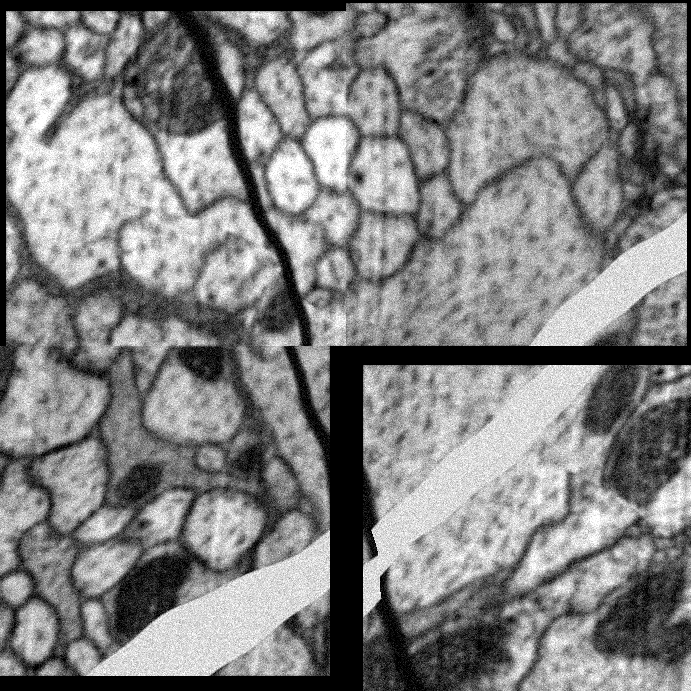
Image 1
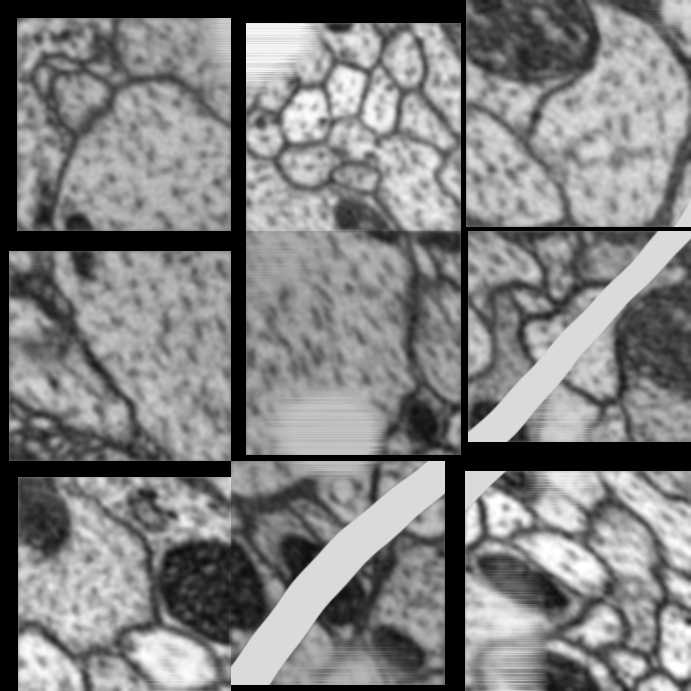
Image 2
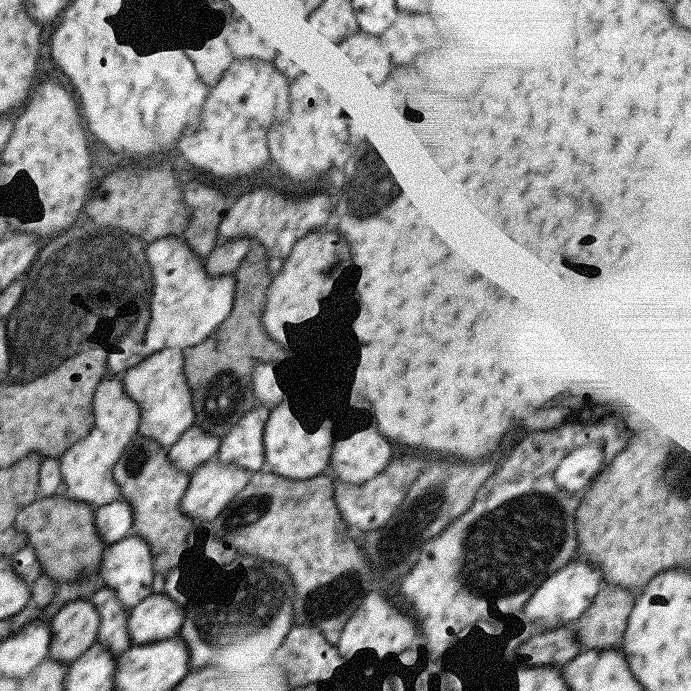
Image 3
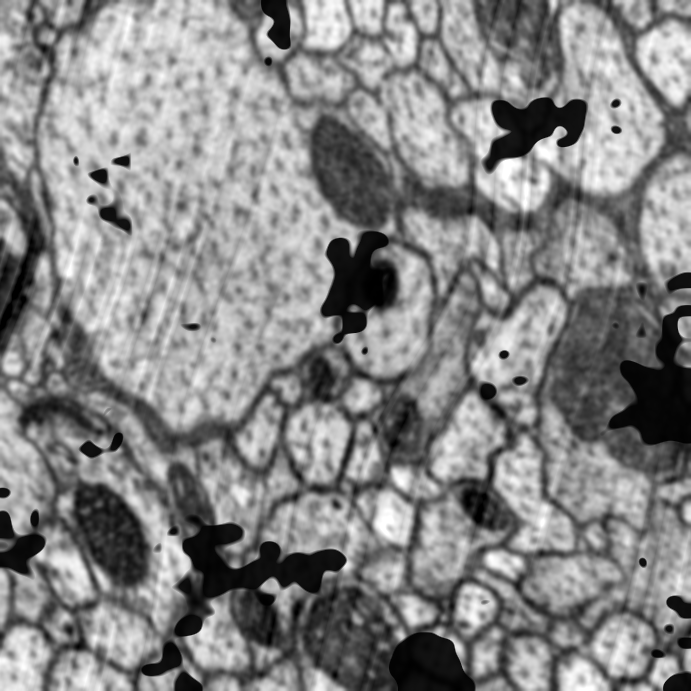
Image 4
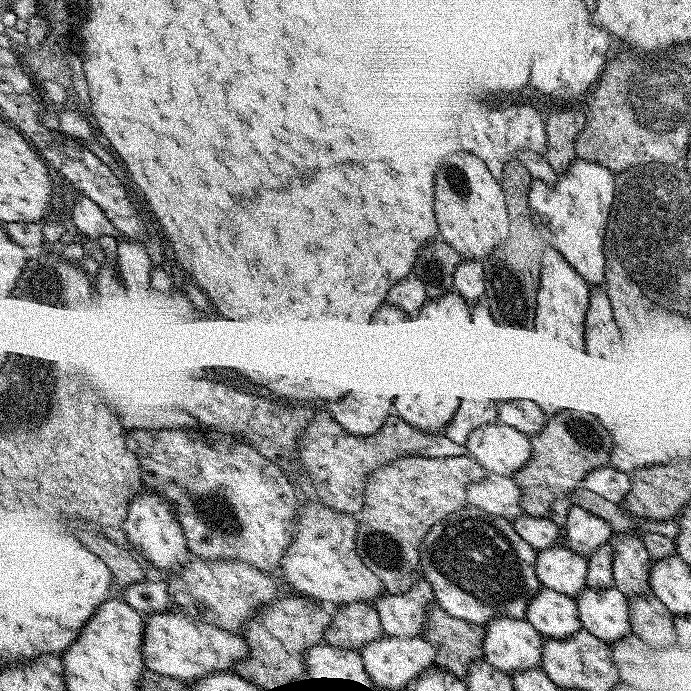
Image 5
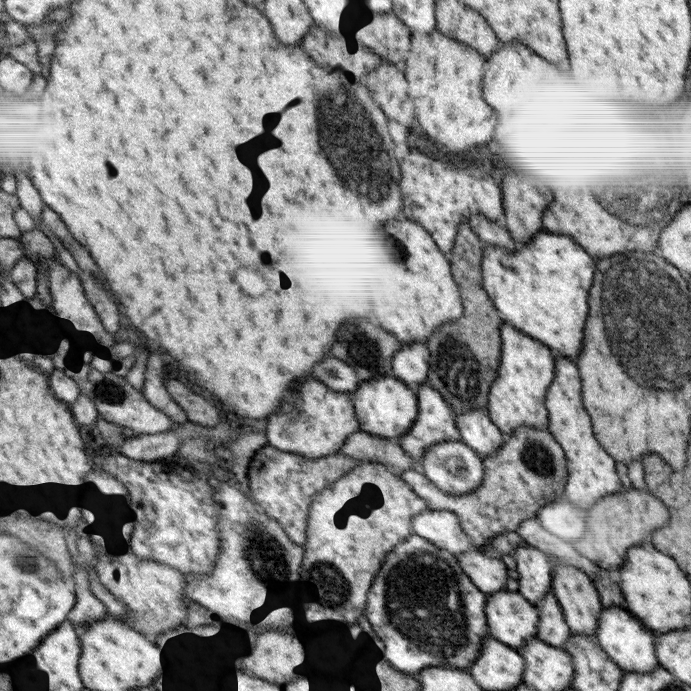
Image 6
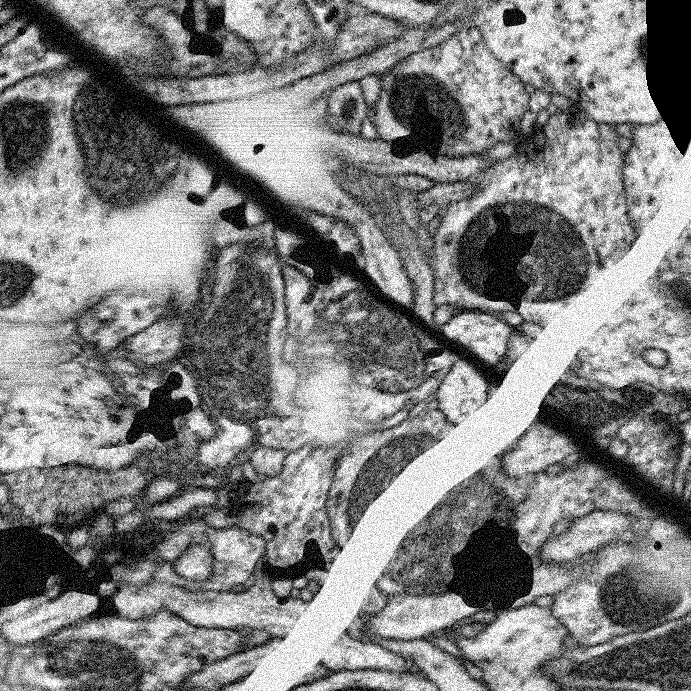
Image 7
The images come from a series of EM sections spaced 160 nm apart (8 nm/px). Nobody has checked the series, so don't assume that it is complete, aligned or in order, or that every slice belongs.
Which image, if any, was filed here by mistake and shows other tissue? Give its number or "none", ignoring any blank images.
7

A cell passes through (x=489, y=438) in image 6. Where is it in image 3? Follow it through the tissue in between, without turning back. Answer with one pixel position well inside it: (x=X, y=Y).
(x=194, y=447)

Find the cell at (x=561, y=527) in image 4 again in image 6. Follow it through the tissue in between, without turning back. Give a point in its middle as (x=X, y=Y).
(x=591, y=475)

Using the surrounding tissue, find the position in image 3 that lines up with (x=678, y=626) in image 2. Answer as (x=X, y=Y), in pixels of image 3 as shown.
(x=122, y=566)

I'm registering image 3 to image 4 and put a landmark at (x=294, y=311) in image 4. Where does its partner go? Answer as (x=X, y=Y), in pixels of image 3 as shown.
(x=401, y=296)

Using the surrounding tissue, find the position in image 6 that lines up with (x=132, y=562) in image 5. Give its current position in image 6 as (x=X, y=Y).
(x=86, y=588)

